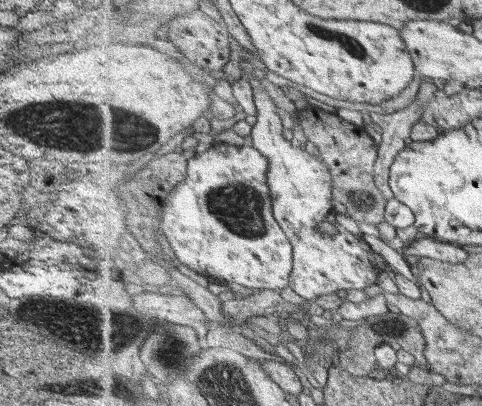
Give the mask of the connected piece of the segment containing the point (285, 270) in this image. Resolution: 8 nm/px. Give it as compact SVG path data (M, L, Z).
M213 142L205 152L189 159L186 179L172 187L162 201L162 229L178 259L208 279L220 279L250 288L282 290L290 287L294 268L294 246L273 214L269 190L269 159L254 146L231 146Z

